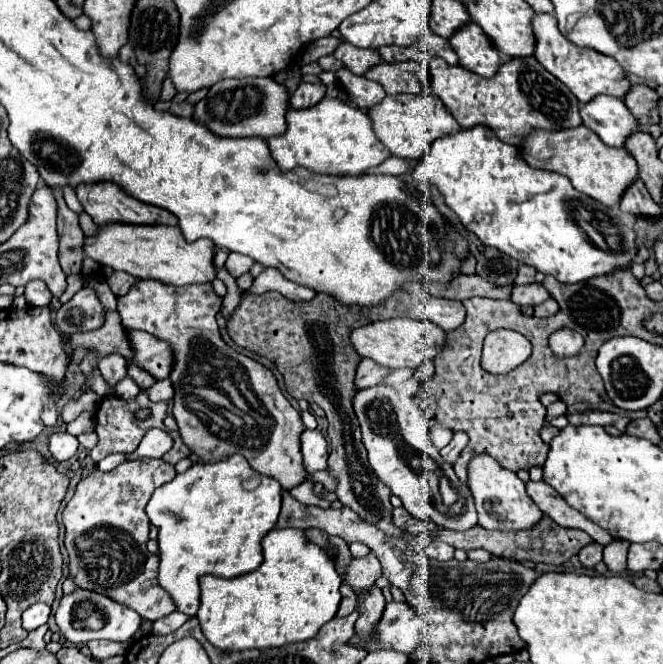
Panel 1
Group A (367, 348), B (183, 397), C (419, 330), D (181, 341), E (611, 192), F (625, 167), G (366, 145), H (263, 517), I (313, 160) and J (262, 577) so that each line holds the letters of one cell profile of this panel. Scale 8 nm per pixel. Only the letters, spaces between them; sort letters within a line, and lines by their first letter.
A C
B D
E F
G I
H
J

